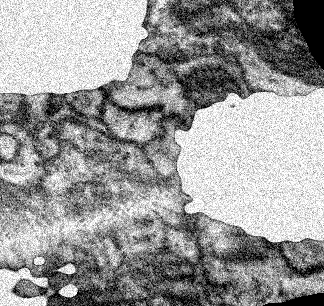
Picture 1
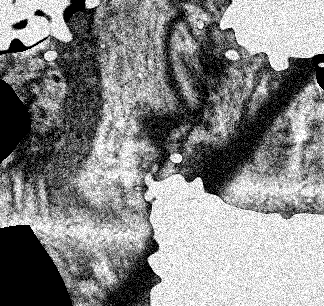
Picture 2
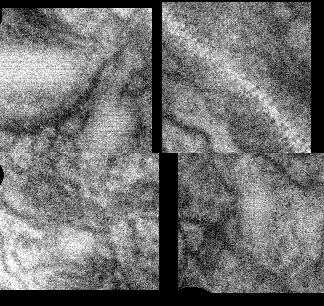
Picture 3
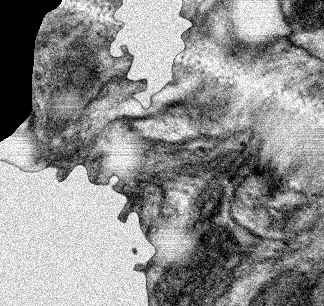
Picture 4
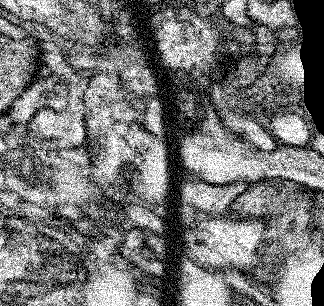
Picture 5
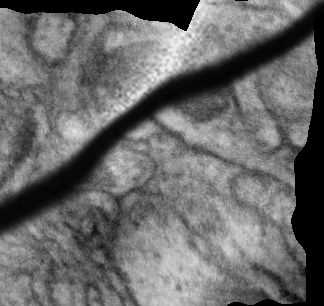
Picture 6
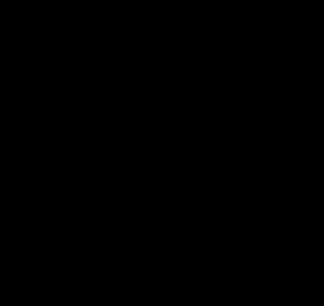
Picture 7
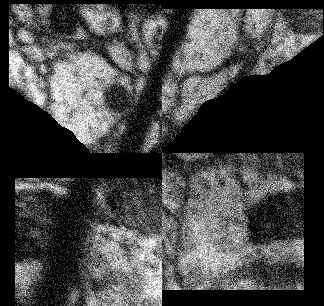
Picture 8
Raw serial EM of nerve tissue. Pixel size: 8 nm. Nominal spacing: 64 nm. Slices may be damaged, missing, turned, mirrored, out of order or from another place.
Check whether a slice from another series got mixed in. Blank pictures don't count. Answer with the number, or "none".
8

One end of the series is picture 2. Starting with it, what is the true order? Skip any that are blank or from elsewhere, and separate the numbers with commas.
2, 4, 1, 3, 6, 5

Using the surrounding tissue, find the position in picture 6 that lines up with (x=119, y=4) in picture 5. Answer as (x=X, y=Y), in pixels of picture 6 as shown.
(x=100, y=66)

